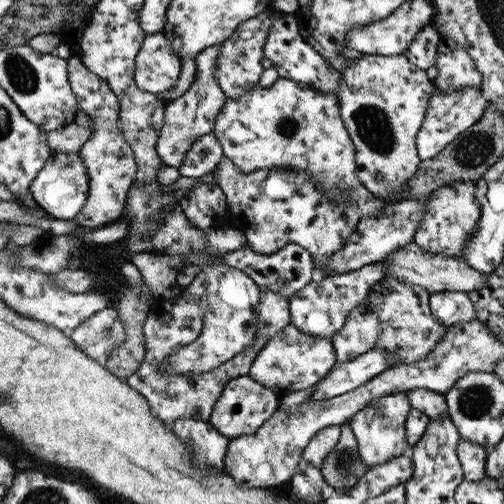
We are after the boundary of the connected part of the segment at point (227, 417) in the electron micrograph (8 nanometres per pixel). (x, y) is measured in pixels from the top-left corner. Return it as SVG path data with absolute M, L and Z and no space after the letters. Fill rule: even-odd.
M249 375L240 376L224 386L223 394L215 403L215 411L209 419L209 423L229 439L244 434L254 434L256 430L260 429L260 426L274 416L279 409L279 402L279 395L275 391L268 390L268 387L262 386Z

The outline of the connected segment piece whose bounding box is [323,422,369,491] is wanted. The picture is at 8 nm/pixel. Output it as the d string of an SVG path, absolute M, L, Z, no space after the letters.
M349 423L340 424L342 436L339 444L323 462L323 477L330 486L344 491L354 488L368 472L368 465L360 461L358 445Z

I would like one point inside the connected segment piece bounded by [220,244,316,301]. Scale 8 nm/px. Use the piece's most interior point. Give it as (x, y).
(288, 270)

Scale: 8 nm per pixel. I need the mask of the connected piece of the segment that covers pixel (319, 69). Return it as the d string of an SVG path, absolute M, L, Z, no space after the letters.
M283 13L272 22L264 44L264 56L272 62L272 68L278 71L281 78L304 82L306 86L312 86L312 90L336 93L343 80L341 72L335 70L320 53L314 50L312 45L305 41L302 26L298 24L293 13Z

